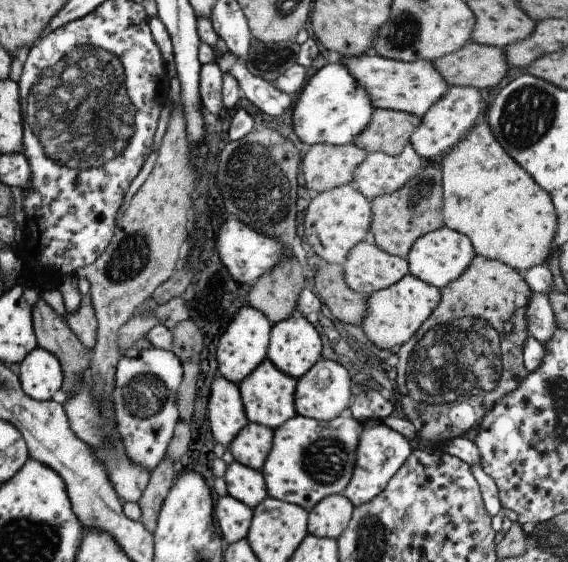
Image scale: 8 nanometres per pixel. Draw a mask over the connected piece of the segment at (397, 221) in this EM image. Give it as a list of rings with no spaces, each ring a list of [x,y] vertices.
[[[425,163],[396,191],[369,200],[371,218],[368,230],[374,245],[393,256],[405,259],[412,242],[425,233],[443,226],[441,220],[441,171]]]

